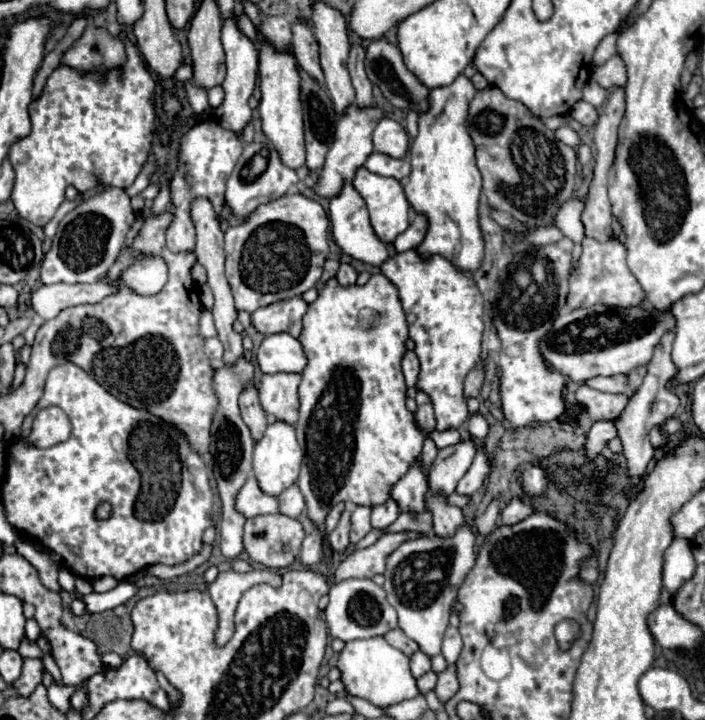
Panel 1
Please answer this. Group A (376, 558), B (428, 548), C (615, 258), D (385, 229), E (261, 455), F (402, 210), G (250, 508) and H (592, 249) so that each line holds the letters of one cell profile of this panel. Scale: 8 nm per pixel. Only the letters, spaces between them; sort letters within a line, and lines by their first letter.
A
B
C H
D F
E
G

